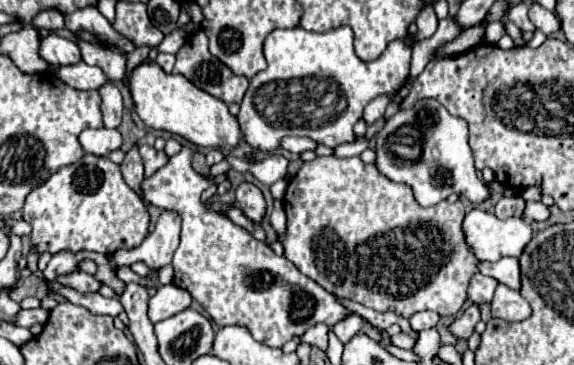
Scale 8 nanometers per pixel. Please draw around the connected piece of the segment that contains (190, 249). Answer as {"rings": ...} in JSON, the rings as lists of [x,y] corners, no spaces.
{"rings":[[[182,149],[168,163],[140,185],[142,197],[156,207],[174,209],[182,217],[180,245],[174,251],[174,285],[184,287],[220,327],[248,327],[258,343],[282,347],[294,335],[302,335],[310,325],[336,325],[348,311],[338,299],[306,277],[286,257],[278,257],[268,243],[254,239],[244,227],[234,225],[226,215],[206,211],[202,193],[210,185],[226,180],[225,174],[206,179],[192,167],[190,149]]]}

